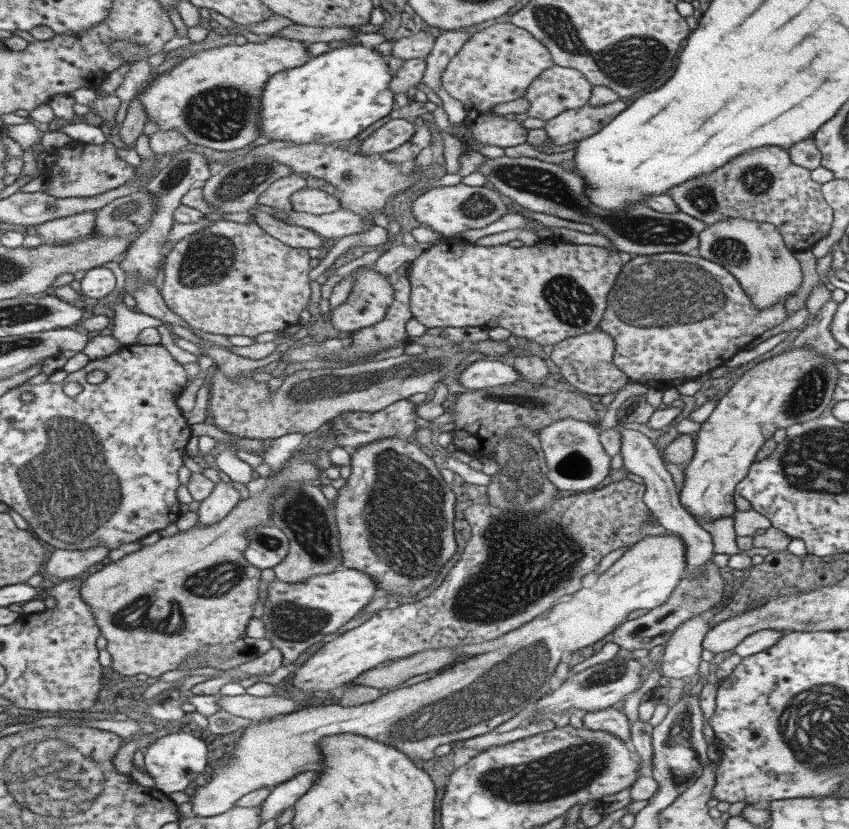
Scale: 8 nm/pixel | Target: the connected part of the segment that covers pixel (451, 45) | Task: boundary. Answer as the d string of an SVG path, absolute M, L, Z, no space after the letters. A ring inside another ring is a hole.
M466 30L438 32L432 50L425 57L426 72L421 82L436 93L442 85L442 73L444 73L450 59L472 35Z

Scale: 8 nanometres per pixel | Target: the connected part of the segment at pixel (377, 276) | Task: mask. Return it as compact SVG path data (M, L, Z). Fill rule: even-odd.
M370 266L358 267L357 272L358 276L345 303L331 310L332 326L343 336L380 322L394 300L395 288L392 276L376 272Z

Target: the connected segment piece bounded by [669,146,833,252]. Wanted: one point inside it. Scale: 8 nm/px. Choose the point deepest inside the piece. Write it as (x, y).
(764, 185)

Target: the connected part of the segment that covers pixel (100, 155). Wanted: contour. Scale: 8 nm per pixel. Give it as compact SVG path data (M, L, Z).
M75 142L65 148L58 148L58 160L44 170L48 183L47 193L54 198L78 198L96 196L116 188L134 178L136 168L124 162L117 155L118 144L106 143L102 146Z

